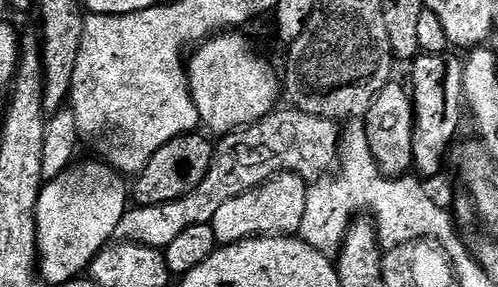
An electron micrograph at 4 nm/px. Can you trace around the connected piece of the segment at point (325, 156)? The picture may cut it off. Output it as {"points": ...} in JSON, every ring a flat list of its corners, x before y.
{"points":[[291,107,277,108,247,129,227,134,221,141,224,142,215,146,206,179,202,179,194,191,170,203,136,205,118,225,115,240,120,243,139,242,163,251,178,239,178,235,182,235,182,231,186,231,186,227,211,223,222,203,230,203,230,199,257,189,271,177,277,177,279,173,296,173,305,179,316,179,337,164,337,122,324,121]]}

